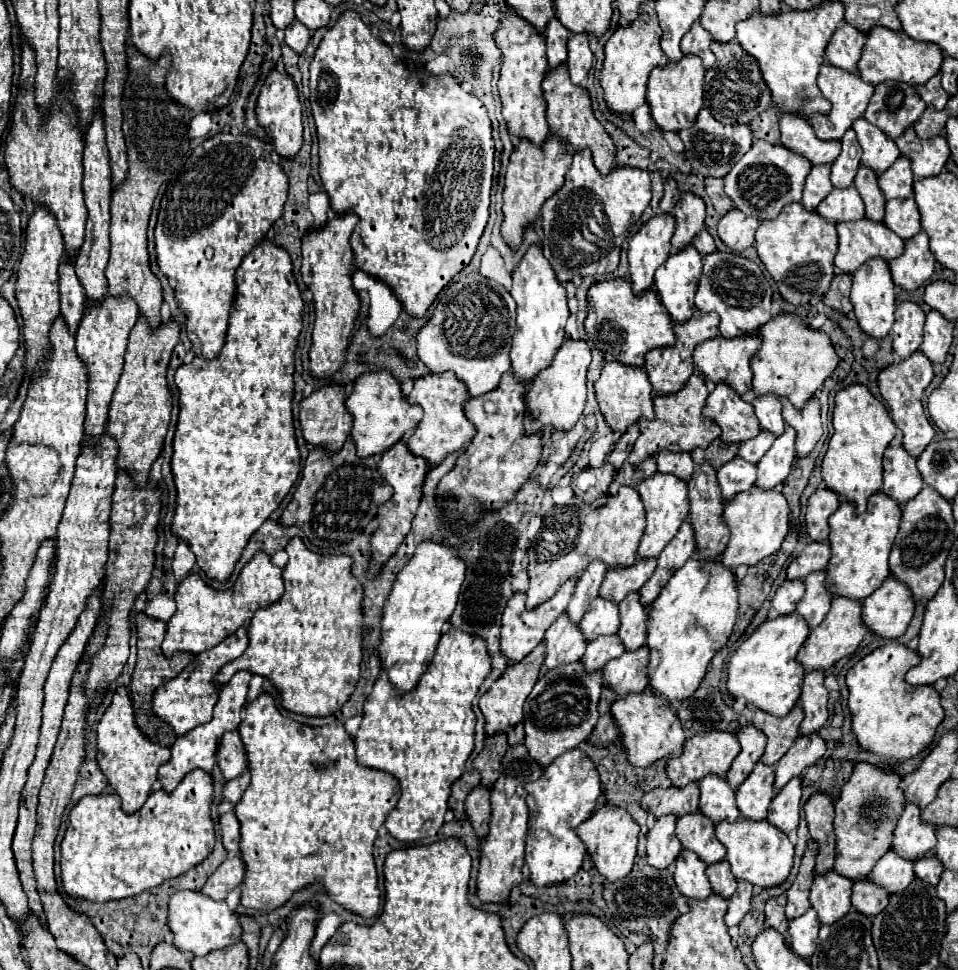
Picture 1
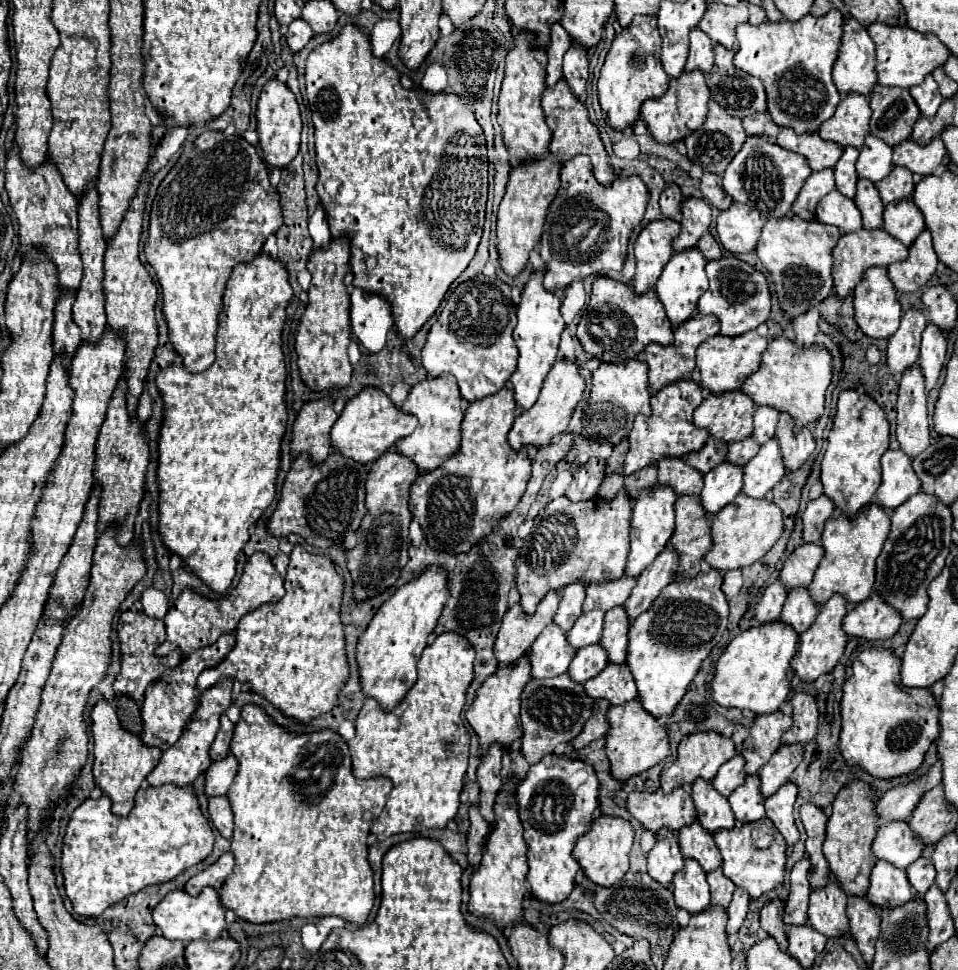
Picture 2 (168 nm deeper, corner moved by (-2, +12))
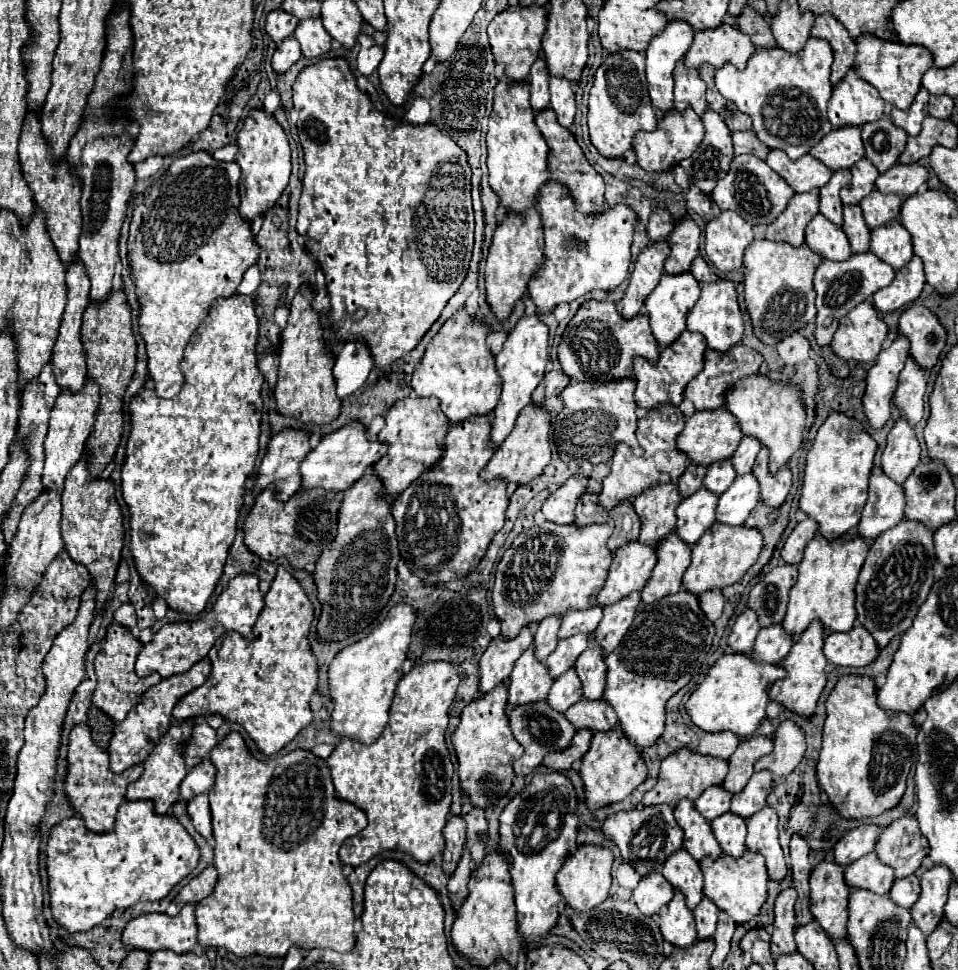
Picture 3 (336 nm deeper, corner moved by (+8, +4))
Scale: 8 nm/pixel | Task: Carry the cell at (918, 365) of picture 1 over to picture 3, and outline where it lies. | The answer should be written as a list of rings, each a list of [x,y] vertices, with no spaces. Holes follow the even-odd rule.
[[[900,416],[888,432],[888,444],[882,452],[882,470],[894,482],[902,484],[920,462],[920,444],[914,428]]]

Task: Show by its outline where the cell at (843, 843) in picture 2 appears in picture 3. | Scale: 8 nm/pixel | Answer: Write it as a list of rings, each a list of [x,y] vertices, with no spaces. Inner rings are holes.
[[[832,858],[822,860],[810,876],[810,912],[832,940],[846,936],[844,924],[848,924],[848,896],[850,896],[850,886],[844,880],[844,866],[836,864]]]

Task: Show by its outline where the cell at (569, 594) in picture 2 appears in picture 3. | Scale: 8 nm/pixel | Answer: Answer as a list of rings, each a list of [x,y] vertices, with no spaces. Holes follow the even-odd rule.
[[[548,616],[544,620],[538,622],[536,634],[534,634],[534,644],[536,644],[536,658],[538,660],[546,660],[556,644],[558,644],[558,630],[562,624],[562,616]]]

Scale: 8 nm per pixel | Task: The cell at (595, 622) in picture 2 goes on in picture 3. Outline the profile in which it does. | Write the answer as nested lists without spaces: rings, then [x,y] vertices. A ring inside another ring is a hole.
[[[576,634],[576,636],[560,640],[556,650],[544,662],[548,666],[552,678],[558,678],[568,668],[572,668],[574,662],[578,660],[578,656],[586,650],[586,644],[588,644],[588,636],[584,636],[584,634]]]

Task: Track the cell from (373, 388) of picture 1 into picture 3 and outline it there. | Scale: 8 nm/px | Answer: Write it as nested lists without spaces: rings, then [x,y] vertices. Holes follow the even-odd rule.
[[[352,420],[346,426],[326,434],[318,446],[314,450],[310,450],[310,454],[304,458],[302,466],[300,466],[300,474],[302,474],[302,488],[316,488],[322,486],[326,490],[346,490],[350,488],[358,478],[362,478],[362,474],[366,472],[366,468],[370,468],[374,462],[378,462],[388,444],[380,442],[380,440],[368,440],[366,436],[366,426],[362,426],[362,422]]]

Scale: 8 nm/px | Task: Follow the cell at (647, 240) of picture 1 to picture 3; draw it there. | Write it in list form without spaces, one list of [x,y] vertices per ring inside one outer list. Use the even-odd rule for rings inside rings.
[[[664,240],[650,242],[644,248],[644,252],[640,252],[634,264],[626,294],[620,300],[620,312],[624,318],[632,318],[642,310],[646,296],[656,288],[664,272],[664,260],[668,254],[670,254],[670,246]]]

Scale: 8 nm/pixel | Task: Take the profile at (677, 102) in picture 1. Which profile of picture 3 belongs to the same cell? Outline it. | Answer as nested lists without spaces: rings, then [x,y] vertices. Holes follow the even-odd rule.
[[[672,108],[672,112],[662,114],[662,118],[658,120],[656,130],[652,130],[652,132],[636,132],[632,148],[636,152],[638,164],[644,170],[662,172],[662,170],[670,170],[674,164],[688,158],[698,148],[702,138],[704,138],[704,124],[702,124],[700,116],[696,116],[696,112],[684,112],[684,116],[680,116],[676,112],[676,108]]]

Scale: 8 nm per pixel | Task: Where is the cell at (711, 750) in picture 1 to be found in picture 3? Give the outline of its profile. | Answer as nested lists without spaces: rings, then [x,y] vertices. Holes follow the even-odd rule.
[[[680,748],[680,750],[672,752],[670,756],[666,756],[662,760],[660,774],[658,774],[658,784],[644,794],[642,802],[644,802],[644,806],[670,804],[674,808],[682,798],[696,800],[706,788],[722,784],[726,772],[728,772],[728,762],[726,760],[714,758],[714,756],[704,756],[704,754],[700,754],[696,750],[690,750],[690,748]]]

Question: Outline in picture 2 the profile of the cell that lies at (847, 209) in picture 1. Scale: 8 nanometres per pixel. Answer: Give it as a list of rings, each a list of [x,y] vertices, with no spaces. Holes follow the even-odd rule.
[[[838,190],[826,194],[820,200],[816,208],[816,218],[822,224],[836,226],[840,234],[852,234],[862,228],[862,218],[858,214],[854,200],[846,200],[846,196],[842,196]]]

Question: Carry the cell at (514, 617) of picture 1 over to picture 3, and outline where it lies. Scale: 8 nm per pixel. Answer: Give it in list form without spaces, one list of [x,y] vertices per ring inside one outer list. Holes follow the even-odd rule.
[[[524,626],[516,638],[494,638],[480,658],[480,692],[490,692],[508,680],[514,662],[532,644],[532,626]]]

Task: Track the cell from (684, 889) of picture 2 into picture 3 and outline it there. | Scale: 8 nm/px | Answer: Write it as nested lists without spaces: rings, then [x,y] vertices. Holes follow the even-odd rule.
[[[674,892],[674,898],[660,910],[660,932],[668,942],[680,948],[696,942],[696,924],[684,894]]]

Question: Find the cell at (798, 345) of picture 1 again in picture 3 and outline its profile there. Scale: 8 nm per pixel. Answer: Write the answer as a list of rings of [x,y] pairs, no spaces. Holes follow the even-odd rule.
[[[756,372],[734,384],[734,388],[726,394],[726,408],[738,418],[742,434],[756,436],[764,446],[770,448],[772,474],[782,468],[800,448],[806,426],[806,408],[802,402],[802,388],[798,384],[778,382],[768,374]]]

